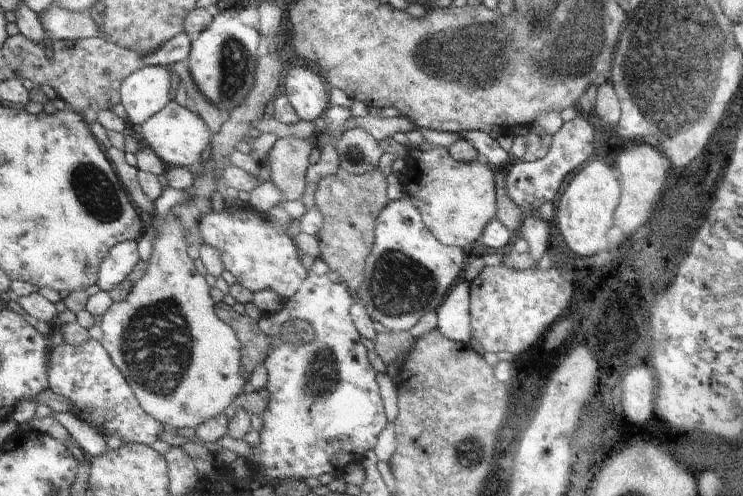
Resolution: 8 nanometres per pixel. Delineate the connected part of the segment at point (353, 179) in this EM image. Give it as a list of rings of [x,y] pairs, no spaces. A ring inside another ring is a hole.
[[[339,167],[335,174],[321,178],[314,192],[314,206],[323,217],[323,224],[315,236],[320,249],[319,258],[323,259],[330,266],[331,271],[337,272],[341,276],[342,281],[355,294],[363,286],[363,279],[366,276],[367,258],[375,250],[375,231],[378,225],[379,215],[391,201],[391,198],[387,196],[387,191],[388,181],[383,172],[381,172],[380,167],[377,167],[377,170],[373,170],[371,174],[362,175],[347,172],[347,170]]]

